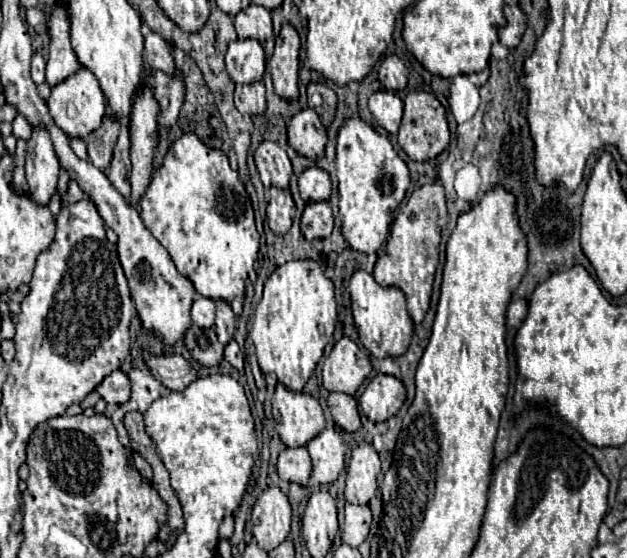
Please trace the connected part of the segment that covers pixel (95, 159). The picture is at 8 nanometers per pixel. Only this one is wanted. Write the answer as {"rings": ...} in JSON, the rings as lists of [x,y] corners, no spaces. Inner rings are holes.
{"rings":[[[105,117],[103,125],[85,139],[87,151],[89,151],[89,161],[97,169],[103,169],[103,171],[109,169],[117,135],[119,135],[119,121],[113,117]]]}

